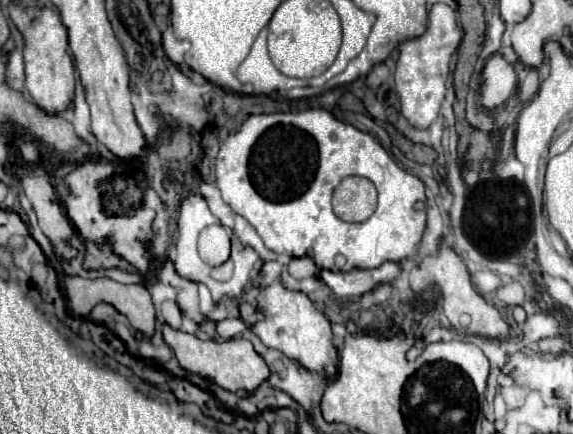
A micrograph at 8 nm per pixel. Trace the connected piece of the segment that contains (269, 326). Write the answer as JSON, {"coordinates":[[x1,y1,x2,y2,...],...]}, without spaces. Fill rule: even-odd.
{"coordinates":[[267,262,263,266,263,282,261,282,261,294,259,294,259,308,265,312,265,318,259,320,249,330,267,346,273,350,279,350,283,356,297,360,307,372,317,372,325,380,331,380,337,376,337,350,333,346,333,332,331,324,325,318,321,310,313,306,313,302,303,292,289,292,281,286,279,280,281,264,279,262]]}

